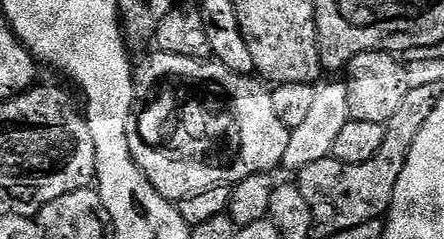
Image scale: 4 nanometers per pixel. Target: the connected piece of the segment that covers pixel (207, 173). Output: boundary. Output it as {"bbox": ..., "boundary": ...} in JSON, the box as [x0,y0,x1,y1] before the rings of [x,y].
{"bbox":[135,51,291,201],"boundary":[[[161,51],[135,71],[135,77],[147,77],[145,83],[135,85],[157,85],[165,91],[161,93],[161,119],[157,119],[157,137],[165,137],[167,153],[179,153],[183,165],[159,163],[161,169],[151,169],[149,163],[143,163],[139,165],[139,169],[143,169],[157,192],[170,201],[180,201],[216,187],[236,185],[252,175],[276,172],[276,167],[280,168],[284,164],[291,134],[290,127],[283,125],[283,121],[279,121],[279,116],[275,113],[272,90],[260,78],[240,75],[227,69],[222,63],[190,55]]]}

